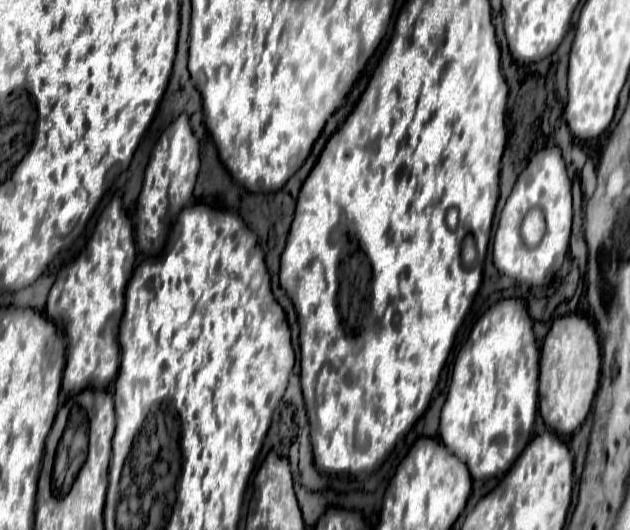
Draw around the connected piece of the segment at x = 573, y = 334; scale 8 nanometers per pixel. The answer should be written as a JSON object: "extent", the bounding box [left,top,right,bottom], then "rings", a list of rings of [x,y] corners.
{"extent":[540,313,600,437],"rings":[[[578,313],[556,317],[540,349],[540,413],[552,431],[570,437],[586,419],[600,379],[600,343],[596,329]]]}

